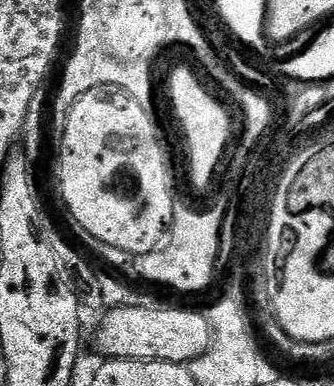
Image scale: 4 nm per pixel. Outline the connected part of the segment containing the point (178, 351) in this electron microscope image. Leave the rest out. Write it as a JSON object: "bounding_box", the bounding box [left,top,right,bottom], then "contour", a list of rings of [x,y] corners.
{"bounding_box":[97,304,209,364],"contour":[[[117,304],[114,306],[114,310],[107,311],[108,309],[106,309],[104,313],[100,315],[100,317],[102,316],[101,323],[97,326],[97,350],[102,354],[100,356],[102,359],[116,360],[118,358],[129,358],[132,362],[180,362],[182,364],[188,364],[194,361],[194,359],[203,353],[209,346],[209,324],[206,315],[202,313],[201,310],[200,312],[197,310],[176,310],[173,306],[154,306],[154,304],[148,304],[145,306],[122,306]]]}

